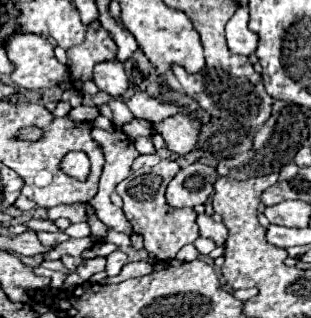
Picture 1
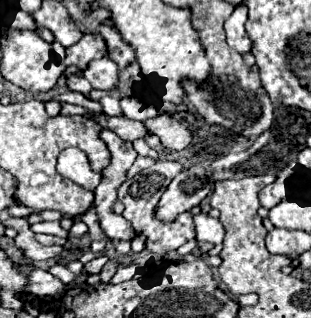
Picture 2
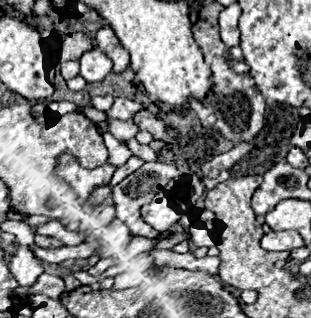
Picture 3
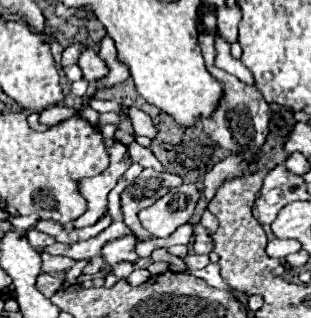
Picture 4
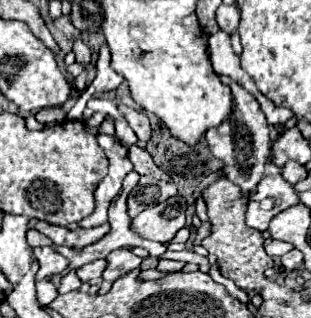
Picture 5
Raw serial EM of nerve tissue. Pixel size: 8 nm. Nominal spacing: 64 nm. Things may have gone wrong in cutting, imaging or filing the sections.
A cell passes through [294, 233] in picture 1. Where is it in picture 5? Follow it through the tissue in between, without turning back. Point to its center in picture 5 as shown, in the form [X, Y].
[277, 249]

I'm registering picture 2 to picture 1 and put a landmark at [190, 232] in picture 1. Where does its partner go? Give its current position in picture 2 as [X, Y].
[190, 227]

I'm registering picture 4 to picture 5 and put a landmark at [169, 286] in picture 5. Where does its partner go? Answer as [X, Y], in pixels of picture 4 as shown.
[163, 290]

